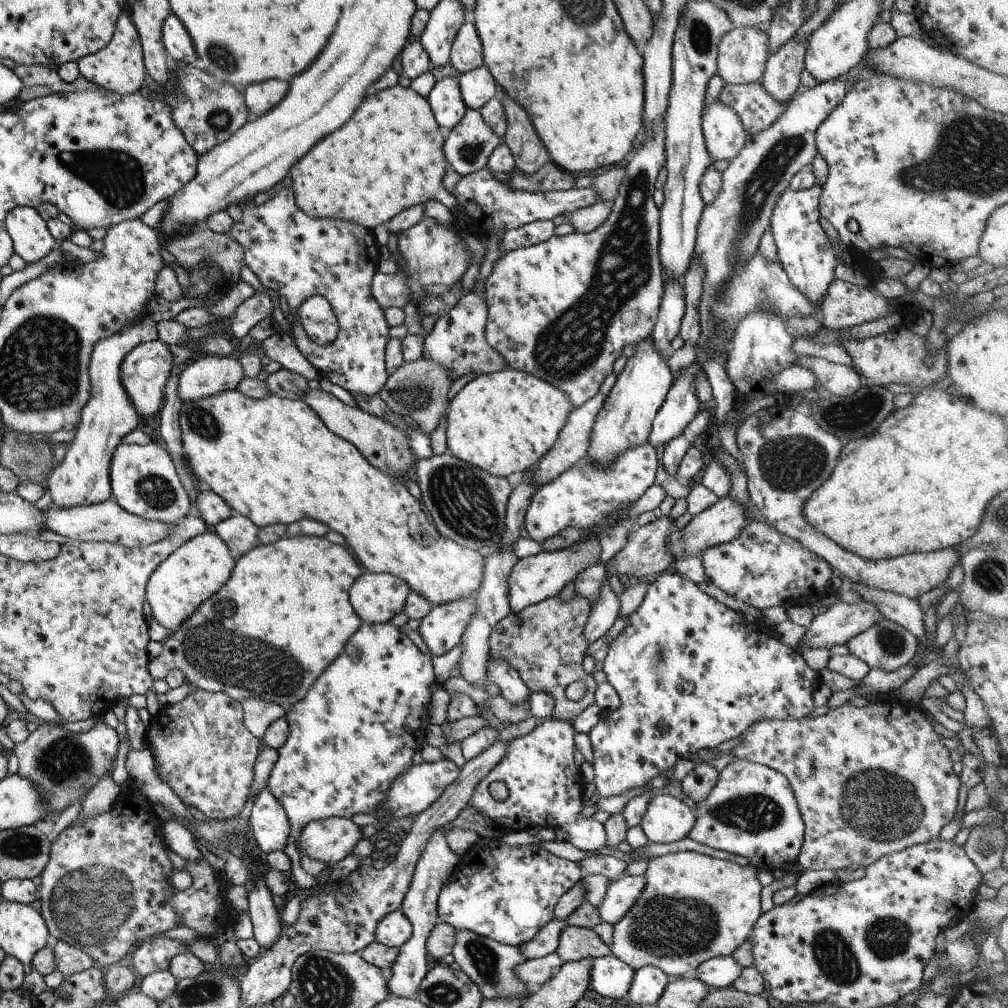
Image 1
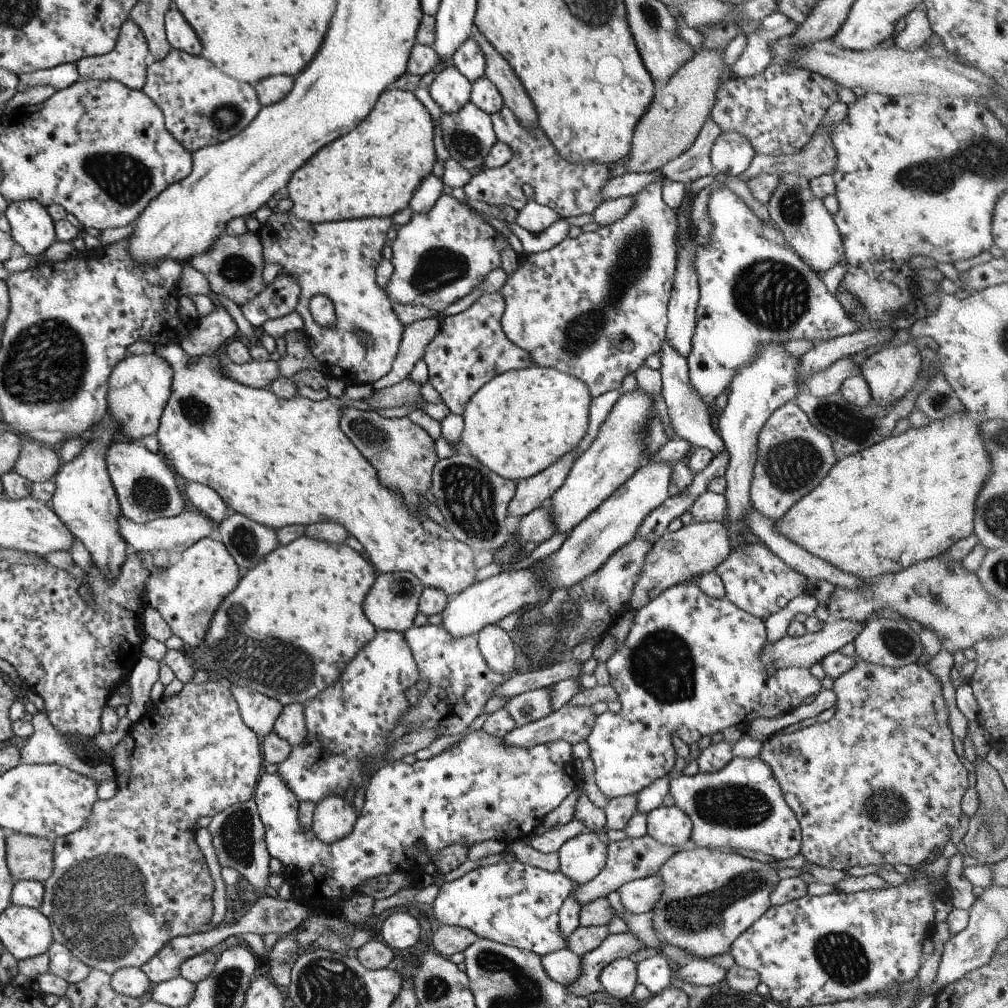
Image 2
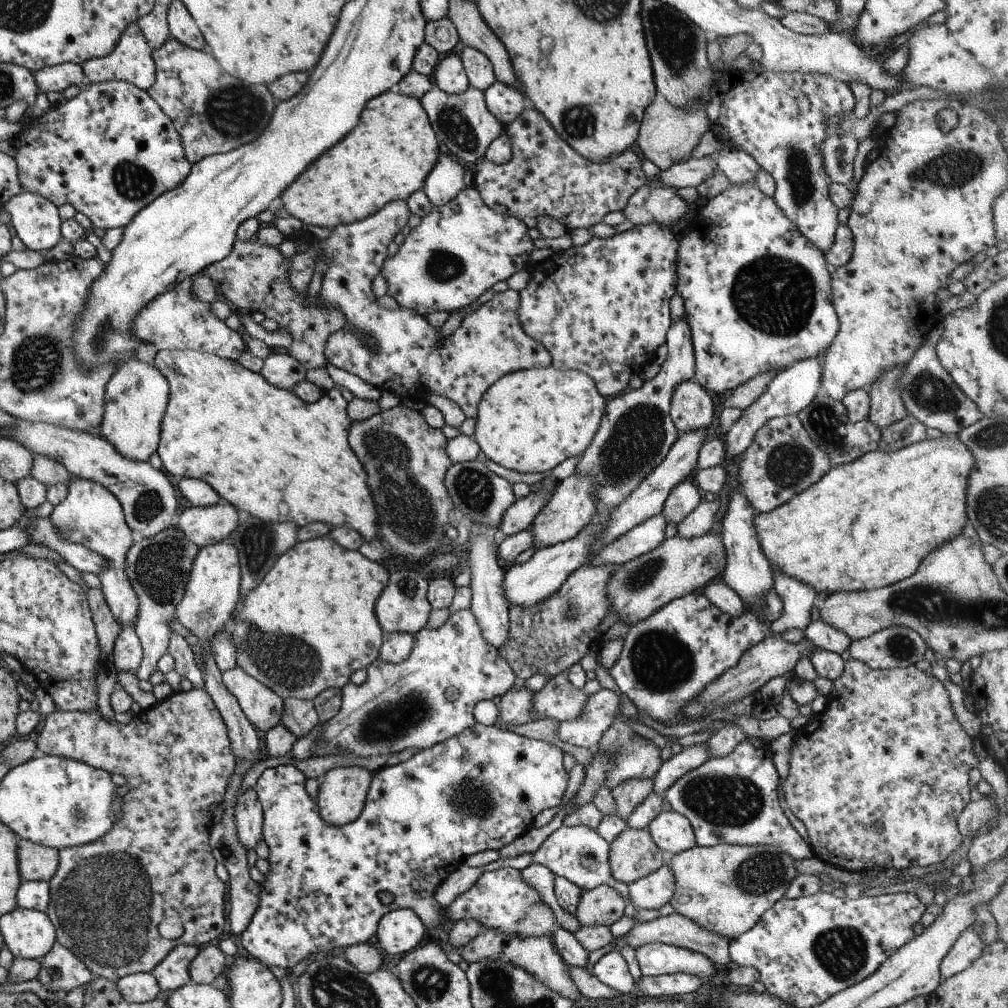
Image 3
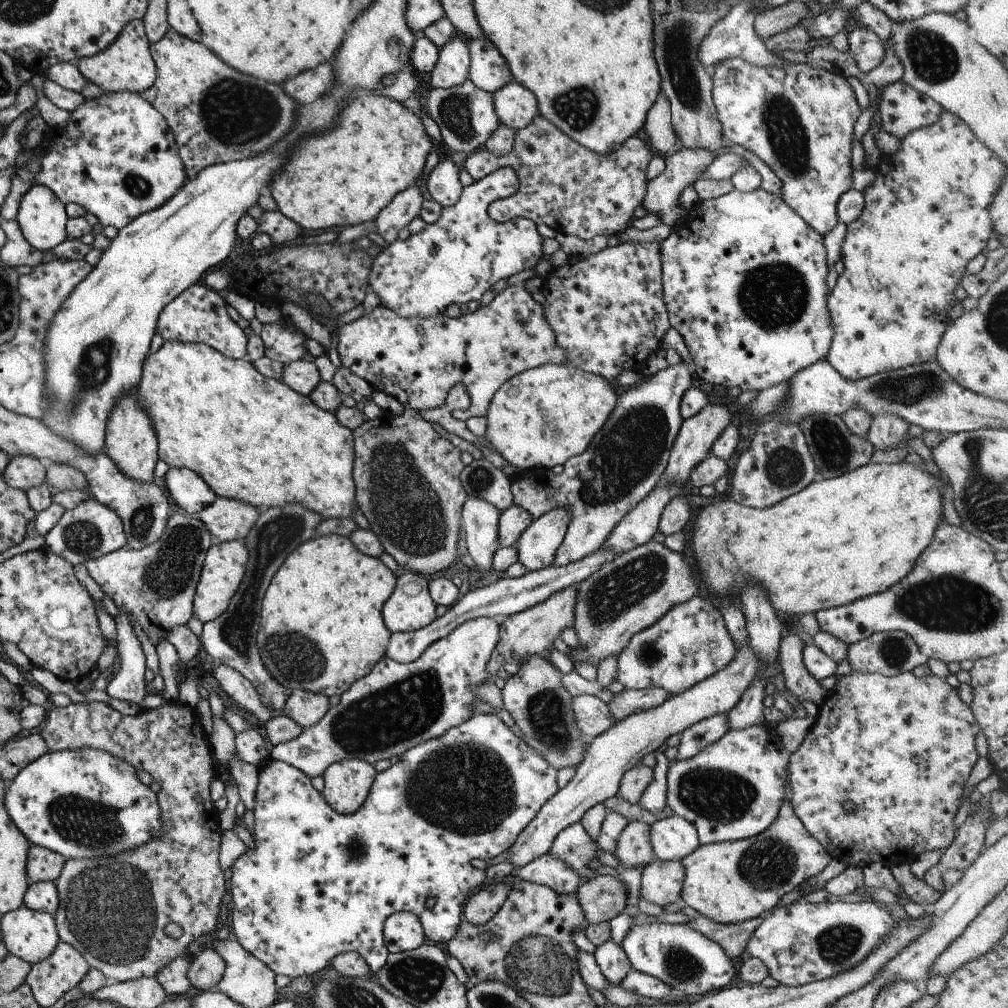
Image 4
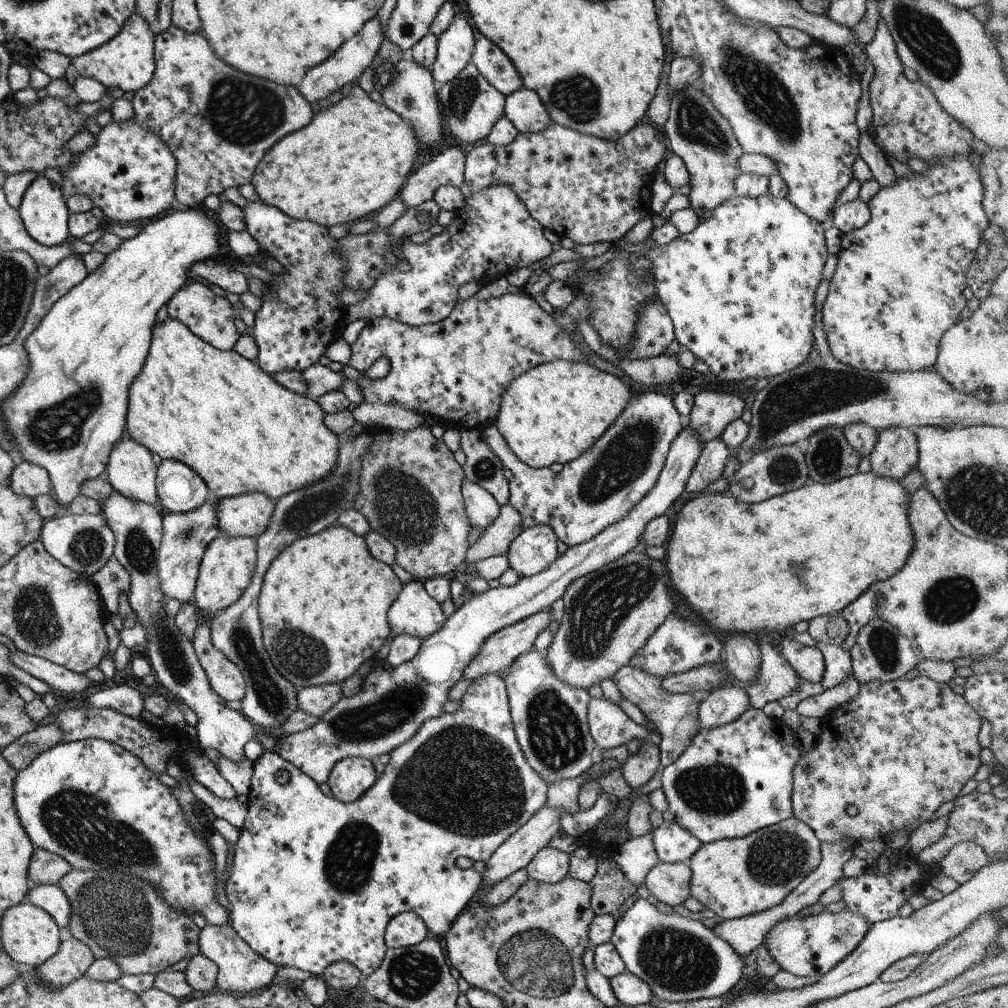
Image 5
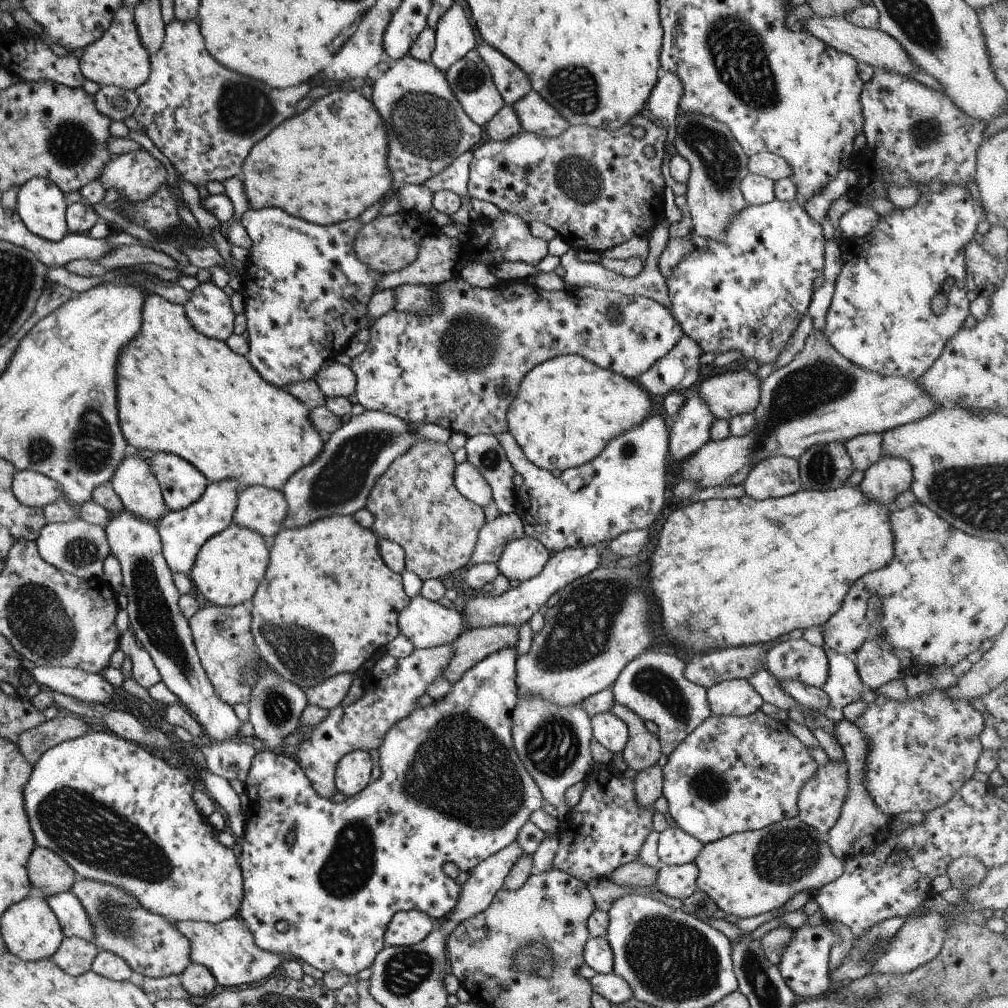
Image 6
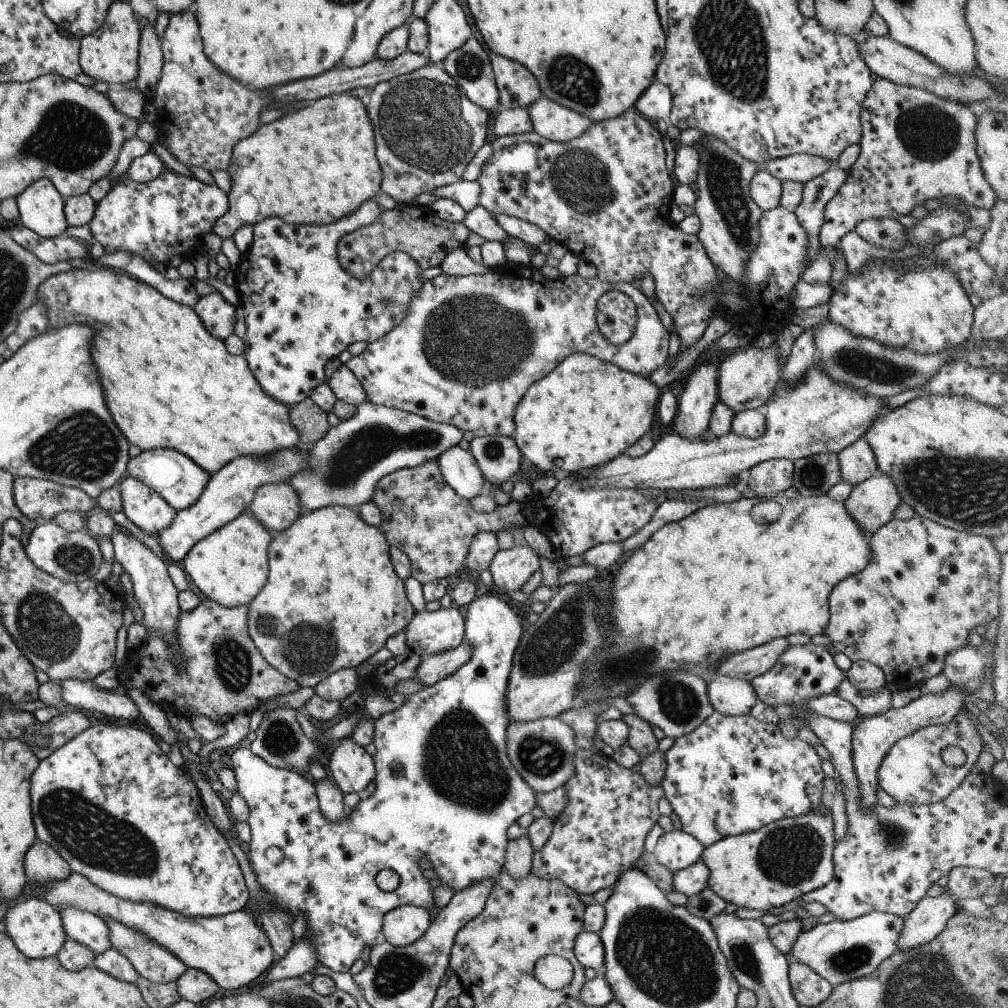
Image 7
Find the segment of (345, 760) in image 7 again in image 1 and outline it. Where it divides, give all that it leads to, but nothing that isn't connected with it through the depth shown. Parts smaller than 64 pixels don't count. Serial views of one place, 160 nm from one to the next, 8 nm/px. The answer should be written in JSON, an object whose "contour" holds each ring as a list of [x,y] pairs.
{"contour":[[[327,817],[309,821],[298,838],[307,856],[328,866],[350,854],[361,832],[351,818]]]}

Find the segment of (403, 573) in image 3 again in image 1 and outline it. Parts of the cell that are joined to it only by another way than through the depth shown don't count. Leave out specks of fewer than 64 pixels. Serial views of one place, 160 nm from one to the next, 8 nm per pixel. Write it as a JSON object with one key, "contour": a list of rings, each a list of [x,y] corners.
{"contour":[[[363,571],[349,587],[349,602],[361,622],[387,623],[402,612],[409,585],[389,573]]]}

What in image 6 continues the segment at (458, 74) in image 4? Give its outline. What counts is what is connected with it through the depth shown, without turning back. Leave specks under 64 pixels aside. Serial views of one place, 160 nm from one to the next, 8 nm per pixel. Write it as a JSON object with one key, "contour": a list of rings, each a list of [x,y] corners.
{"contour":[[[455,2],[449,10],[445,10],[445,14],[441,14],[433,33],[435,42],[429,61],[442,73],[447,72],[451,64],[465,57],[465,54],[475,46],[473,28],[465,18],[463,8]]]}

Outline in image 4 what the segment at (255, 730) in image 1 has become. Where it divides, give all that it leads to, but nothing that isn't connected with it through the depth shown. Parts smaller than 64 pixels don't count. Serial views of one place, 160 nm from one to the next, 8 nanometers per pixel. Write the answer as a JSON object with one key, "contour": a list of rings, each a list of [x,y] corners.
{"contour":[[[216,663],[209,674],[212,674],[213,678],[217,680],[219,688],[225,692],[227,697],[231,698],[239,707],[245,708],[247,714],[251,714],[253,723],[265,724],[266,720],[275,714],[260,703],[253,686],[236,670]]]}

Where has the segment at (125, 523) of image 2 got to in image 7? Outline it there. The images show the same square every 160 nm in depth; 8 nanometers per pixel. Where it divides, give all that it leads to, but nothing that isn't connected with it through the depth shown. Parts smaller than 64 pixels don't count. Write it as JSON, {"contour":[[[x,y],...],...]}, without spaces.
{"contour":[[[285,481],[261,485],[248,505],[248,512],[268,531],[275,532],[285,530],[302,514],[296,490]]]}

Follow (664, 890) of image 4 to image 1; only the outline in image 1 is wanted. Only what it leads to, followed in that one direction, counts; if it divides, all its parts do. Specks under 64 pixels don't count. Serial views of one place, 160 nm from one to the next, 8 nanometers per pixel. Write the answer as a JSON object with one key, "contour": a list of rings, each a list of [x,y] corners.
{"contour":[[[638,870],[610,881],[603,902],[595,907],[601,922],[605,921],[614,925],[618,920],[621,920],[632,904],[635,904],[644,886],[645,877]]]}

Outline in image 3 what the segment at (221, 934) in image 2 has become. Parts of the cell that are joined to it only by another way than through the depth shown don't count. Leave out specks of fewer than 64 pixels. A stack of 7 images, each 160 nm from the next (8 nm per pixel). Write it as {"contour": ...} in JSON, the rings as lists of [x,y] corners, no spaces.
{"contour":[[[179,945],[172,948],[151,970],[160,990],[173,992],[191,982],[188,966],[200,947]]]}

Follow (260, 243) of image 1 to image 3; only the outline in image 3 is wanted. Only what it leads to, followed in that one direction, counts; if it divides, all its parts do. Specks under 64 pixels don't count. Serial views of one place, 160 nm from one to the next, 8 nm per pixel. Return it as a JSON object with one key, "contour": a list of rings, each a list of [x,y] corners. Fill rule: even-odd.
{"contour":[[[392,200],[385,203],[377,212],[367,218],[346,225],[337,225],[330,229],[330,235],[324,240],[317,238],[298,240],[300,250],[305,250],[309,245],[317,243],[322,246],[322,254],[316,263],[324,258],[329,258],[329,268],[321,279],[321,289],[317,300],[320,307],[335,305],[340,313],[345,316],[348,329],[343,328],[332,332],[324,344],[326,362],[337,368],[355,374],[367,382],[373,384],[379,390],[402,390],[404,394],[413,393],[415,397],[424,397],[426,391],[437,396],[443,396],[455,402],[466,418],[476,418],[477,405],[482,394],[502,376],[506,374],[530,368],[546,367],[550,365],[551,357],[548,350],[536,340],[533,340],[522,329],[518,319],[518,292],[506,289],[495,293],[494,296],[479,306],[477,311],[465,315],[456,331],[448,337],[441,337],[440,328],[431,326],[424,316],[407,309],[387,310],[377,306],[377,298],[371,291],[370,285],[379,274],[383,259],[386,257],[387,246],[393,237],[406,230],[405,223],[411,214],[405,200]],[[368,335],[375,342],[375,348],[370,350],[363,341],[363,336]]]}

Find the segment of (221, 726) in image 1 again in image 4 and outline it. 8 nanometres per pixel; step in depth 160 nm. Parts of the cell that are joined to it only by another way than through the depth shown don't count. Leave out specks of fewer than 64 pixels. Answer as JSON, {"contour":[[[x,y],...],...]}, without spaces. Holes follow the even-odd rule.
{"contour":[[[86,701],[81,703],[70,703],[64,707],[54,707],[47,713],[47,720],[43,728],[39,730],[41,738],[45,741],[49,751],[60,751],[89,747],[99,749],[123,759],[128,762],[135,770],[144,770],[149,773],[153,782],[160,784],[160,789],[156,793],[156,799],[160,808],[160,819],[162,822],[162,834],[157,839],[151,839],[144,845],[137,847],[133,851],[124,851],[114,857],[97,857],[92,859],[66,859],[61,867],[59,876],[54,880],[54,885],[58,894],[58,905],[53,918],[56,924],[56,931],[61,942],[70,944],[87,962],[89,968],[94,968],[102,972],[109,982],[132,981],[141,977],[155,976],[166,964],[174,958],[183,956],[187,953],[187,945],[199,935],[203,935],[208,942],[214,937],[215,919],[217,918],[217,904],[223,896],[223,871],[218,863],[218,850],[220,847],[221,830],[218,825],[218,811],[213,807],[209,797],[209,782],[217,778],[215,774],[215,759],[210,748],[207,735],[203,732],[202,726],[197,718],[194,707],[183,706],[182,704],[167,703],[155,709],[143,709],[135,716],[121,715],[118,711],[104,702]],[[169,922],[178,922],[181,926],[182,934],[177,939],[169,939],[163,933],[163,928]]]}

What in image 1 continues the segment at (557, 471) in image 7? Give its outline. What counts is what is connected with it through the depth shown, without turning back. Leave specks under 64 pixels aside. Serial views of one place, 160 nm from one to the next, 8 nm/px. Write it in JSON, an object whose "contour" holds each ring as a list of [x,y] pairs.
{"contour":[[[507,366],[494,373],[477,375],[447,404],[447,452],[495,477],[509,476],[513,472],[523,474],[553,446],[572,410],[572,402],[565,392],[534,374]]]}

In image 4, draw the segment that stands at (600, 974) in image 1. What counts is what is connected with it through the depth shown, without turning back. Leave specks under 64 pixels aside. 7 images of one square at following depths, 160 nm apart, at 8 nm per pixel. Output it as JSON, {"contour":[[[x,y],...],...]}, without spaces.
{"contour":[[[610,940],[596,946],[592,955],[601,974],[611,985],[617,985],[631,969],[623,949]]]}

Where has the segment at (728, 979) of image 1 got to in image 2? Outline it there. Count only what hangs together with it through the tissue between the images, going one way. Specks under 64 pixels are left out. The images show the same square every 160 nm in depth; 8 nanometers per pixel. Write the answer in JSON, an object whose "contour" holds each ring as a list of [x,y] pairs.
{"contour":[[[693,959],[684,966],[678,966],[672,976],[691,986],[709,986],[720,983],[726,970],[703,959]]]}

